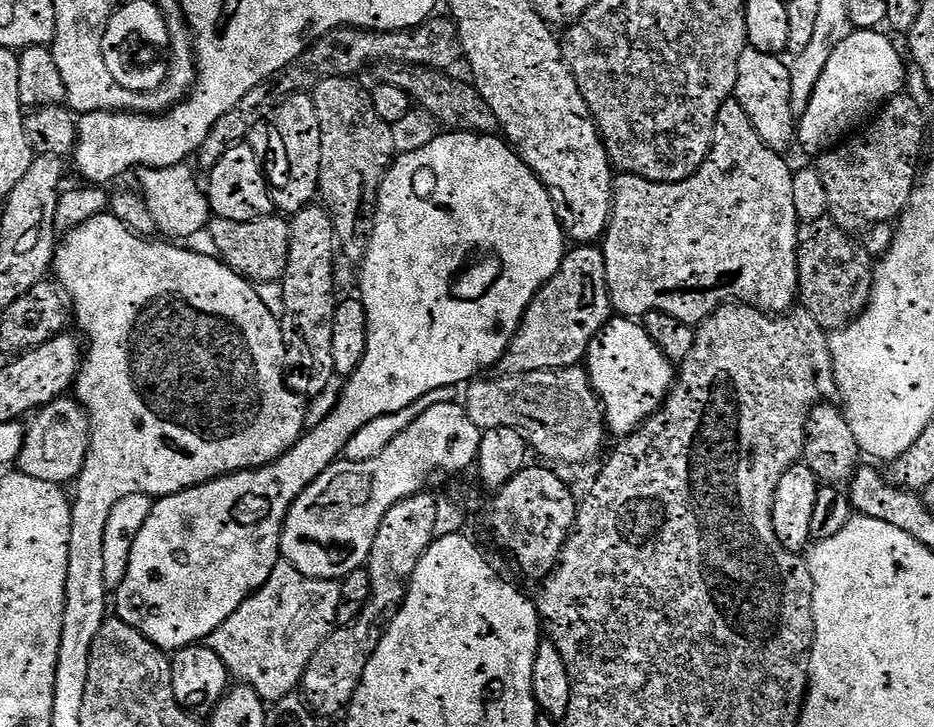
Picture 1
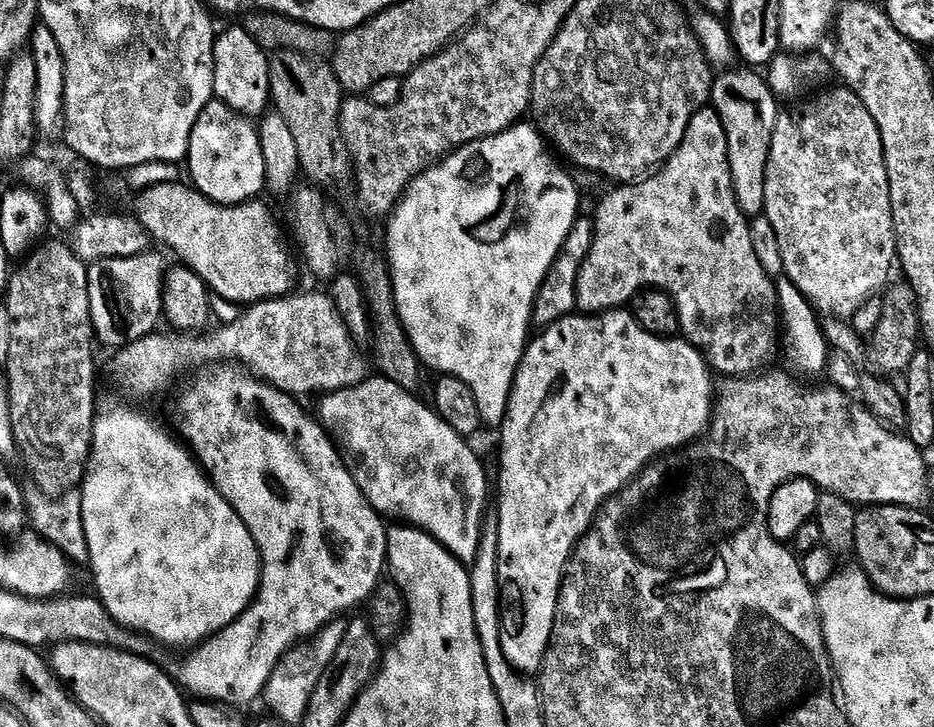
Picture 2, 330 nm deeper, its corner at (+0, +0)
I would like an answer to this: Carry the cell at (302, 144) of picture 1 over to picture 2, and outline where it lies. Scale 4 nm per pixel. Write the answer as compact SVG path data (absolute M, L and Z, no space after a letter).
M247 27L228 28L216 37L216 69L214 88L223 107L245 118L257 118L270 108L272 99L272 65L269 53L258 46L258 42Z

